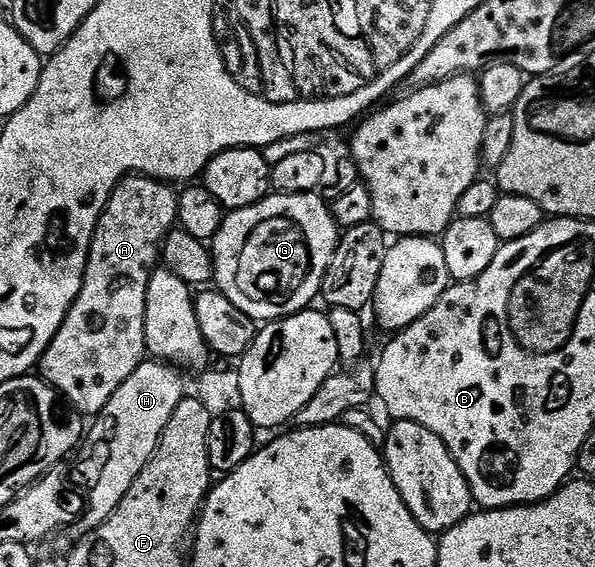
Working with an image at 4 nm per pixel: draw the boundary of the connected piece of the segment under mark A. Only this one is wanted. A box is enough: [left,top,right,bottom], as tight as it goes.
[40,175,179,417]

